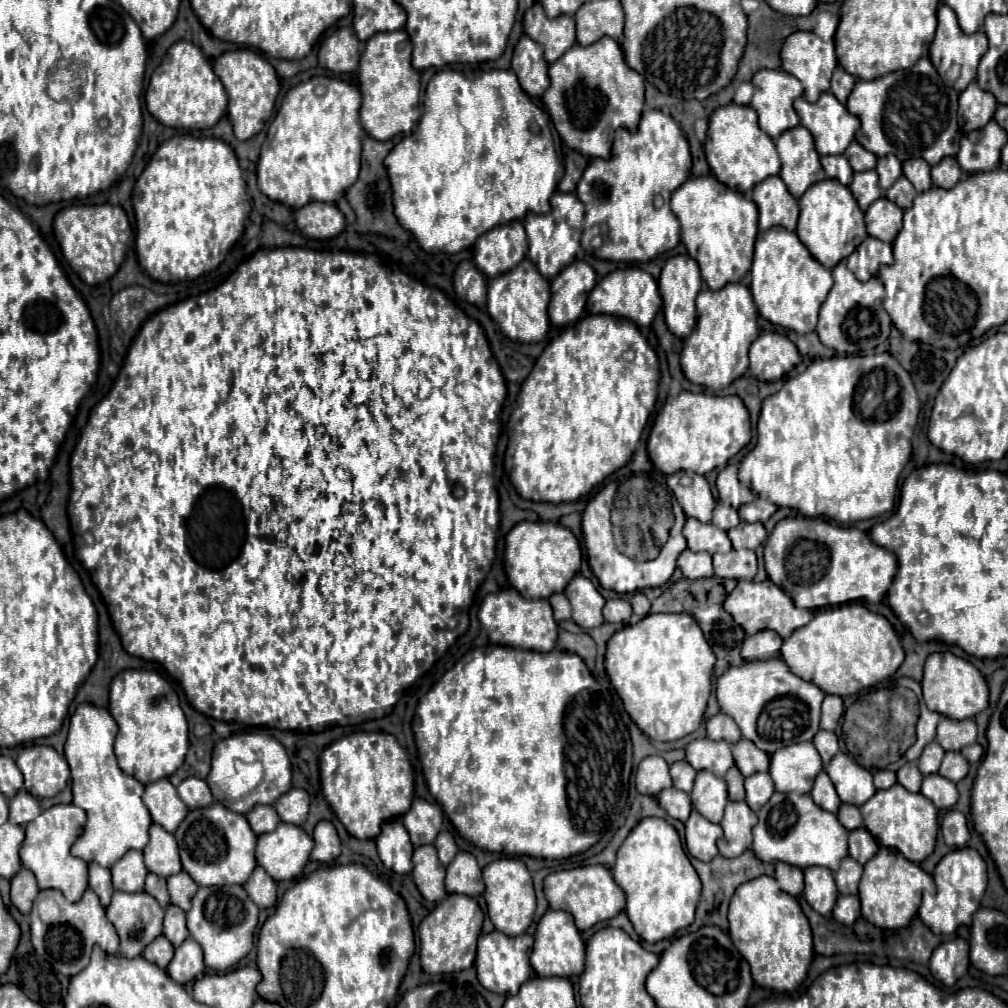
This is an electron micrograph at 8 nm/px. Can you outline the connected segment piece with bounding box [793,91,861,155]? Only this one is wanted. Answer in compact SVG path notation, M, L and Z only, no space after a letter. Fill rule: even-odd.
M829 91L823 93L817 103L797 97L793 105L801 125L813 135L819 155L841 155L861 125Z

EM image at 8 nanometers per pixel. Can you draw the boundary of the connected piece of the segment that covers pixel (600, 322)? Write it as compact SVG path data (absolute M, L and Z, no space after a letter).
M587 315L555 337L535 361L533 371L523 381L519 403L508 422L508 446L504 470L517 493L529 501L563 503L587 495L605 477L621 469L633 455L643 427L655 407L659 383L659 363L655 381L655 351L625 317Z

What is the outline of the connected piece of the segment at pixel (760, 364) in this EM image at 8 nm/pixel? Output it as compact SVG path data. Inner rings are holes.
M761 333L749 349L749 373L759 381L771 383L787 375L799 365L801 355L797 347L781 333Z

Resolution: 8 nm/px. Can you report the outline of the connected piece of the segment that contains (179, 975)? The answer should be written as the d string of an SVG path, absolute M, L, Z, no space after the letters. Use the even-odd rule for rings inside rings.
M189 937L175 949L175 957L171 959L171 963L167 967L167 975L175 983L185 985L185 983L193 981L197 975L201 975L203 969L205 969L205 965L203 965L203 951L197 945L197 941L193 941Z

